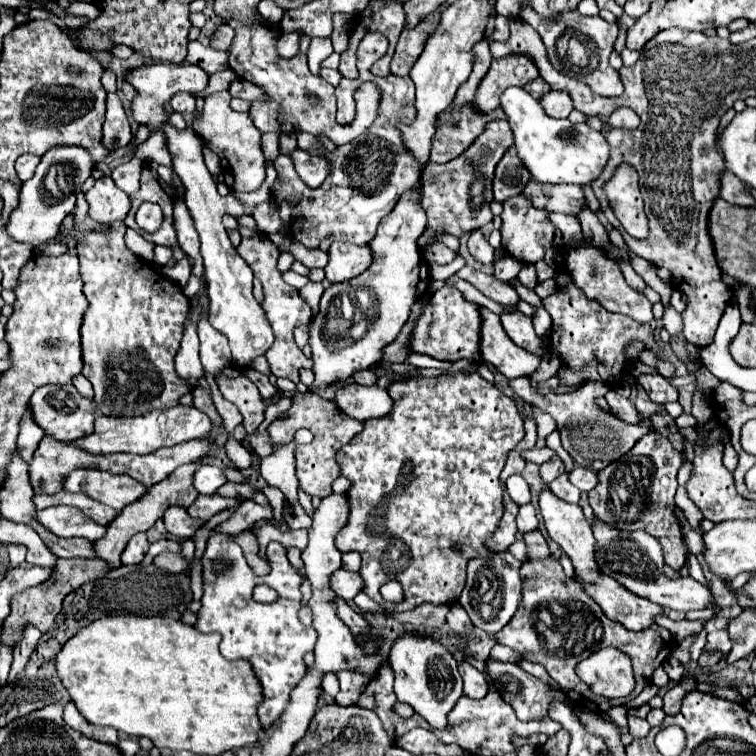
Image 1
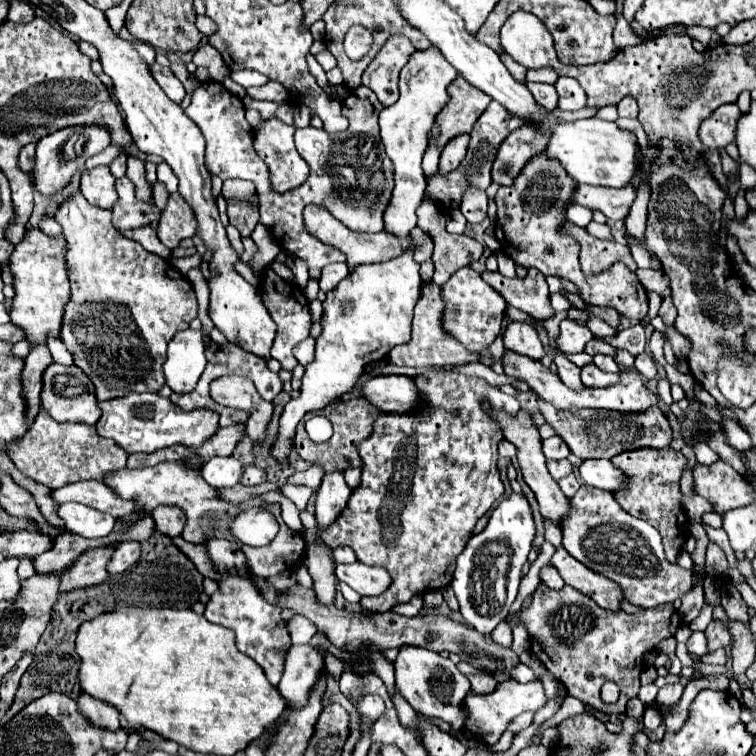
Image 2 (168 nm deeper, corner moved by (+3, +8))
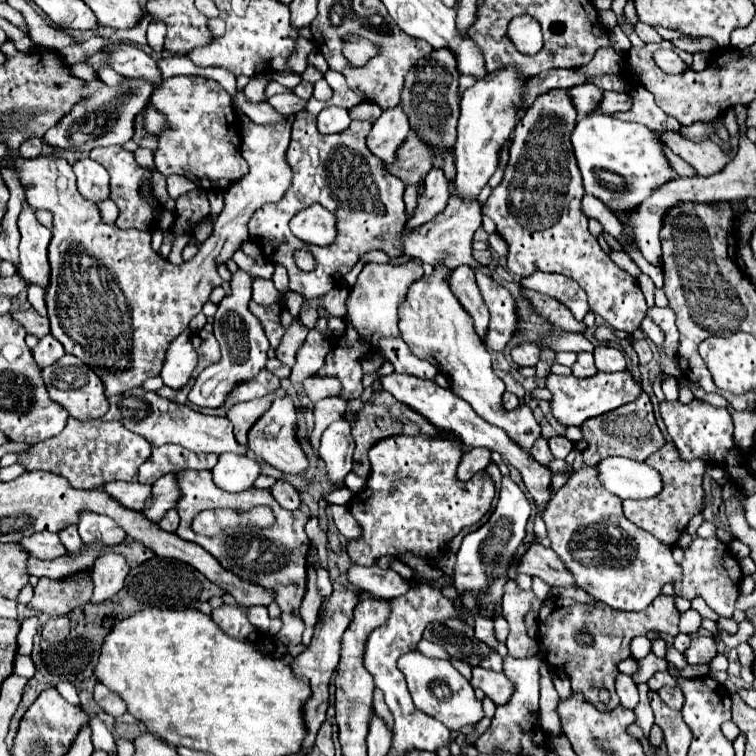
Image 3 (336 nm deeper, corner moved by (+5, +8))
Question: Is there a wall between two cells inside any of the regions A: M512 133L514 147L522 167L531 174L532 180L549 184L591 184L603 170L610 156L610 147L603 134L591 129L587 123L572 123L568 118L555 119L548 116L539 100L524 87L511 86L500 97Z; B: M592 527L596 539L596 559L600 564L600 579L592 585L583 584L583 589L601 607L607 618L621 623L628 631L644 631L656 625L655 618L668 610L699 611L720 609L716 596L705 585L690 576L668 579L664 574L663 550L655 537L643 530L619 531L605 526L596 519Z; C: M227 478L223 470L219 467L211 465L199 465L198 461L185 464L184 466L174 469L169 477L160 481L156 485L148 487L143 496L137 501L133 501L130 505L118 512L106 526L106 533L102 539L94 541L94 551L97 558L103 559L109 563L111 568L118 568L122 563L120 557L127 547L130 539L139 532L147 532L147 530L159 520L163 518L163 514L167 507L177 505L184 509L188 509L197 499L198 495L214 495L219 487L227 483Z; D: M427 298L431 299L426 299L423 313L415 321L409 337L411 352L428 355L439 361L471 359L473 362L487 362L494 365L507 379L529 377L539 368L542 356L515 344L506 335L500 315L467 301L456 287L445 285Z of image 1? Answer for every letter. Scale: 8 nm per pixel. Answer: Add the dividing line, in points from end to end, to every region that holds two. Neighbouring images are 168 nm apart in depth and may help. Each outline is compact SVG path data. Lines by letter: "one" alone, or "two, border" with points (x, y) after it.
A: one
B: two, border (602, 576), (611, 576), (635, 594), (656, 602), (665, 611)
C: two, border (199, 465), (192, 474), (192, 486), (198, 494)
D: two, border (478, 306), (477, 313), (480, 317), (480, 324), (477, 350), (481, 360)

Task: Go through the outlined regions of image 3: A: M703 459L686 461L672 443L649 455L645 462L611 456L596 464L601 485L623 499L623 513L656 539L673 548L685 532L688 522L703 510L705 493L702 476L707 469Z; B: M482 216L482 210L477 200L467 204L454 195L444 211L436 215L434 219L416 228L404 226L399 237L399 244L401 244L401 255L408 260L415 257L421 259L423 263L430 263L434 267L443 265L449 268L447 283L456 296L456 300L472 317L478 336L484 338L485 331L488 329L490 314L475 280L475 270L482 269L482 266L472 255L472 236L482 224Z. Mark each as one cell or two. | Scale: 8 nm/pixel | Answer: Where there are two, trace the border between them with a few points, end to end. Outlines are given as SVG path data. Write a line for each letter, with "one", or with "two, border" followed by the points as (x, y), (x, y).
A: two, border (645, 461), (660, 476), (662, 487), (659, 493), (647, 498), (623, 500)
B: two, border (449, 270), (460, 264), (468, 264), (474, 270)

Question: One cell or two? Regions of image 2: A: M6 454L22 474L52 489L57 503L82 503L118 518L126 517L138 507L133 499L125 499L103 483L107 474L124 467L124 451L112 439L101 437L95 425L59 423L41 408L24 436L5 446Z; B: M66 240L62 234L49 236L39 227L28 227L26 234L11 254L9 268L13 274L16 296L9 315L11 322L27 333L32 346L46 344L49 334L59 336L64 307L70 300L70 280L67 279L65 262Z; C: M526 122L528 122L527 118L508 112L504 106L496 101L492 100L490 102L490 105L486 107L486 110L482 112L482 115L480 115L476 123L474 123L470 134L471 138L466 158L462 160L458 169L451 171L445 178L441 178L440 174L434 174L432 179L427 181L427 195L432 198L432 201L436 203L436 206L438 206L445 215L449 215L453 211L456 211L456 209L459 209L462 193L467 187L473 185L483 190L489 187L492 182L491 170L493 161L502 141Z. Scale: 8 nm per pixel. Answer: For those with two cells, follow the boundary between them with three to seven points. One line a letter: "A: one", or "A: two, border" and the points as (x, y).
A: two, border (102, 480), (85, 479), (69, 482), (52, 490)
B: one
C: one

